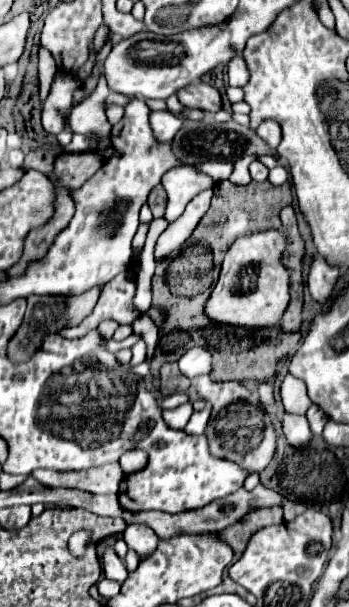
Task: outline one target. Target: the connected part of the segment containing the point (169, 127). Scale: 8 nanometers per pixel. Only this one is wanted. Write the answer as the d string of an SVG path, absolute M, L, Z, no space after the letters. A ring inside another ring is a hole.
M150 112L150 124L152 124L152 130L154 130L154 136L160 140L160 142L168 142L176 136L176 132L180 130L182 126L182 120L176 118L174 114L170 112Z

